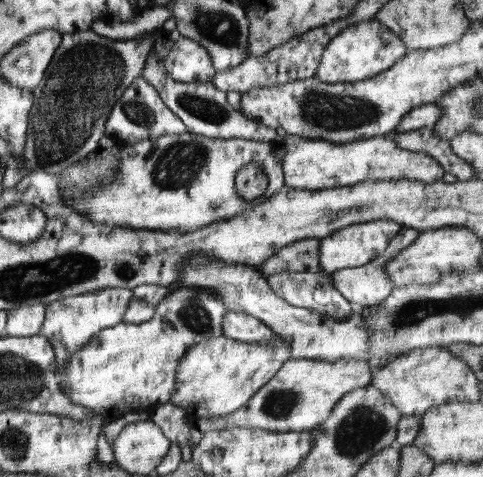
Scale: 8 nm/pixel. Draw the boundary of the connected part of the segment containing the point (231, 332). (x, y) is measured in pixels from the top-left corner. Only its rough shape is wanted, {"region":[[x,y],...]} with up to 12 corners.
{"region":[[226,312],[225,338],[268,344],[271,328],[242,312]]}

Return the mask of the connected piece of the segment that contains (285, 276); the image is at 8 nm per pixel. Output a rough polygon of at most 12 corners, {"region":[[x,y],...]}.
{"region":[[323,272],[265,276],[286,303],[344,321],[355,306]]}

